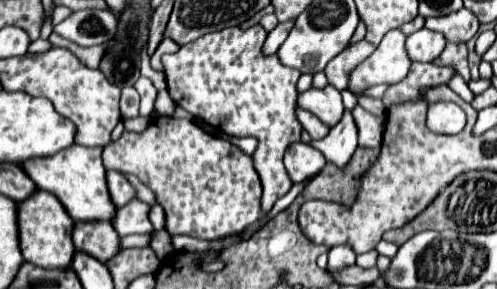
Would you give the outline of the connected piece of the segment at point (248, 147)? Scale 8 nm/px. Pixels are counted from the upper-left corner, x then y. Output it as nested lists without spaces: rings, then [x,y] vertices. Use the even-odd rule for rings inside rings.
[[[220,134],[220,136],[222,136],[222,138],[226,138],[226,140],[232,140],[232,144],[240,146],[246,154],[252,154],[252,152],[256,150],[256,146],[258,146],[256,138],[228,138],[228,136],[224,136],[224,134]]]

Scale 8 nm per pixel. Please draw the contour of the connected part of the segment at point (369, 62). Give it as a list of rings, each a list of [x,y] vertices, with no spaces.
[[[390,30],[378,48],[350,72],[348,90],[360,98],[360,94],[376,84],[396,84],[410,70],[410,58],[404,50],[406,36],[400,30]]]

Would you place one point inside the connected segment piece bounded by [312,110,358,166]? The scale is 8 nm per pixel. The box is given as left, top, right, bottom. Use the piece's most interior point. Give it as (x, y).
(339, 145)

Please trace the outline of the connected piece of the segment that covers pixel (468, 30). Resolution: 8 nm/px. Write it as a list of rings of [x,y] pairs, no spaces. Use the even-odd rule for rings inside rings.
[[[466,8],[444,18],[426,18],[424,22],[424,28],[444,34],[448,42],[456,42],[456,44],[468,42],[470,38],[474,38],[478,34],[478,26],[480,26],[478,18],[470,14]]]

